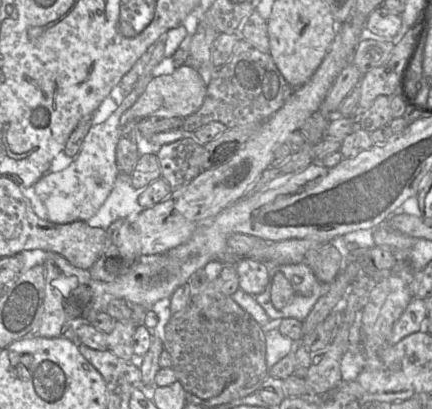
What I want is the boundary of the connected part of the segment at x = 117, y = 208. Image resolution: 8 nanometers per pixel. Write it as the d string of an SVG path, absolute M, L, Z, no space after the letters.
M118 174L110 194L87 224L106 230L118 219L137 216L144 210L138 204L138 196L142 191L131 185L131 175Z

